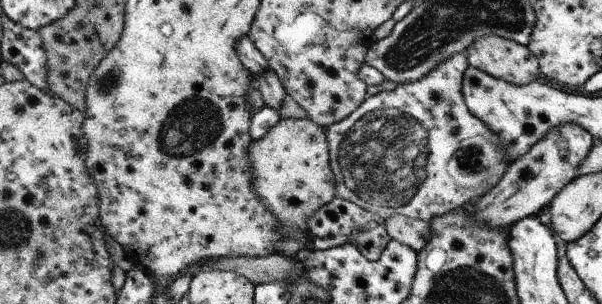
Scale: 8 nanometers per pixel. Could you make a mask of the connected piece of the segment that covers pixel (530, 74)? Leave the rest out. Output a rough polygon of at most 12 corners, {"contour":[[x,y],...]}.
{"contour":[[499,35],[473,41],[470,66],[513,85],[540,73],[527,46]]}

